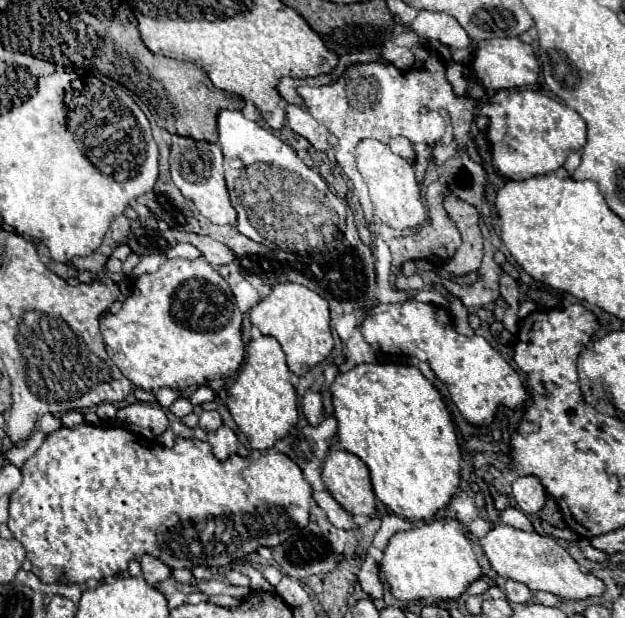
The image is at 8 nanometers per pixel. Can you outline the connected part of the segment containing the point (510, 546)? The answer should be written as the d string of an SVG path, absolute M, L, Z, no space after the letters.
M494 525L486 537L480 537L478 545L492 571L502 579L524 583L532 591L548 591L562 599L586 599L604 591L604 583L592 573L582 573L578 563L548 535L538 535L536 531L528 533L508 525Z

